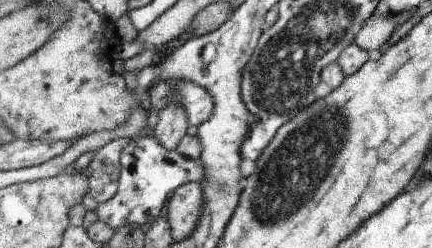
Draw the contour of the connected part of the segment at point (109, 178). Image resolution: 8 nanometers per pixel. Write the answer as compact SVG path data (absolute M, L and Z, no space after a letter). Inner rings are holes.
M132 138L113 139L93 153L84 174L88 179L88 195L99 203L104 203L118 191L120 177L120 156Z

